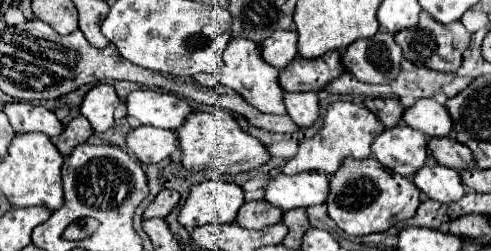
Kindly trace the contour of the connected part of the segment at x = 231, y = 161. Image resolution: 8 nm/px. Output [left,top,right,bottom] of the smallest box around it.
[175,110,271,174]

